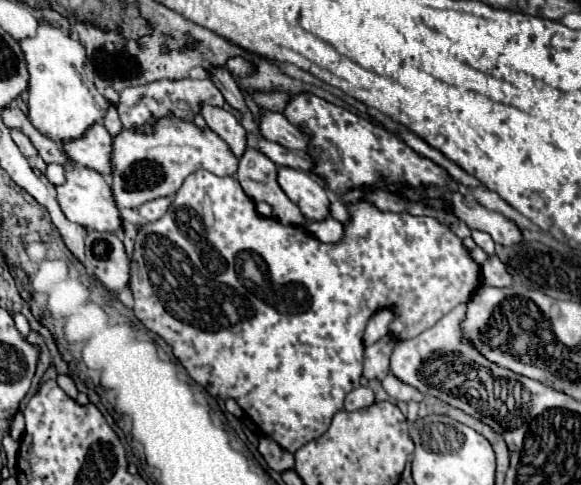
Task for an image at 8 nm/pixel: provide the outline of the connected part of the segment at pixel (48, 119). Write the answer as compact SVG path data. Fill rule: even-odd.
M41 23L37 35L21 41L29 69L29 119L37 131L55 143L81 139L95 123L103 123L109 101L85 75L83 45L53 25Z

